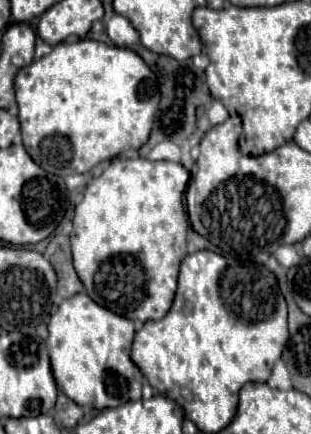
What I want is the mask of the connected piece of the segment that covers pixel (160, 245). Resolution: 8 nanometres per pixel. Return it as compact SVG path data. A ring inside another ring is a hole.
M180 149L178 163L152 161L148 153L142 157L140 150L133 150L99 163L88 173L66 177L48 173L60 190L86 189L82 203L76 205L74 231L70 233L74 267L86 293L116 315L142 323L162 319L176 293L180 261L196 251L213 251L204 247L204 237L193 230L182 205L186 183L193 175L192 167L196 167L192 149L188 151L186 157ZM182 162L189 165L185 167ZM60 178L68 178L68 187L60 186ZM89 178L90 185L86 185Z

